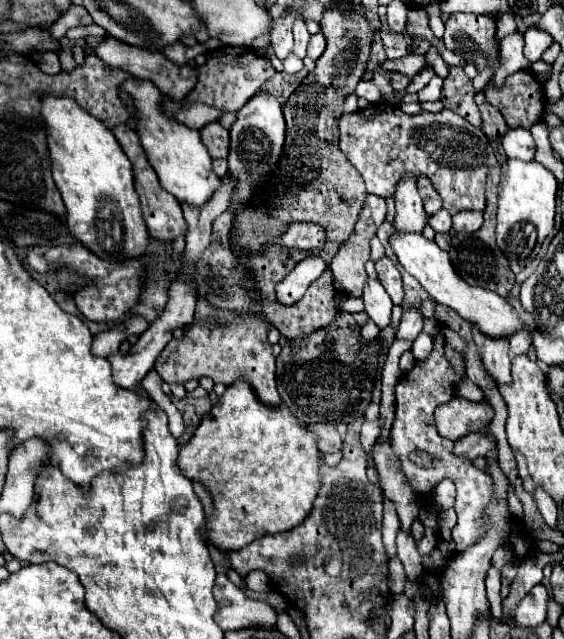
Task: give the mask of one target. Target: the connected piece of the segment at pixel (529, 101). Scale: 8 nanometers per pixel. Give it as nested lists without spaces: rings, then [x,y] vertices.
[[[518,71],[516,75],[508,77],[500,91],[496,91],[494,83],[490,81],[486,99],[500,109],[510,129],[530,129],[538,123],[538,119],[542,119],[544,89],[530,71]]]

